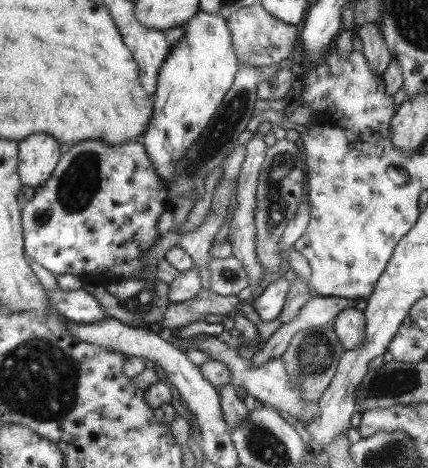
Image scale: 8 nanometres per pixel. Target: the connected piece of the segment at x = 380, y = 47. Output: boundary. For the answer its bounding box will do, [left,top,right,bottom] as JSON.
[354,22,392,78]

